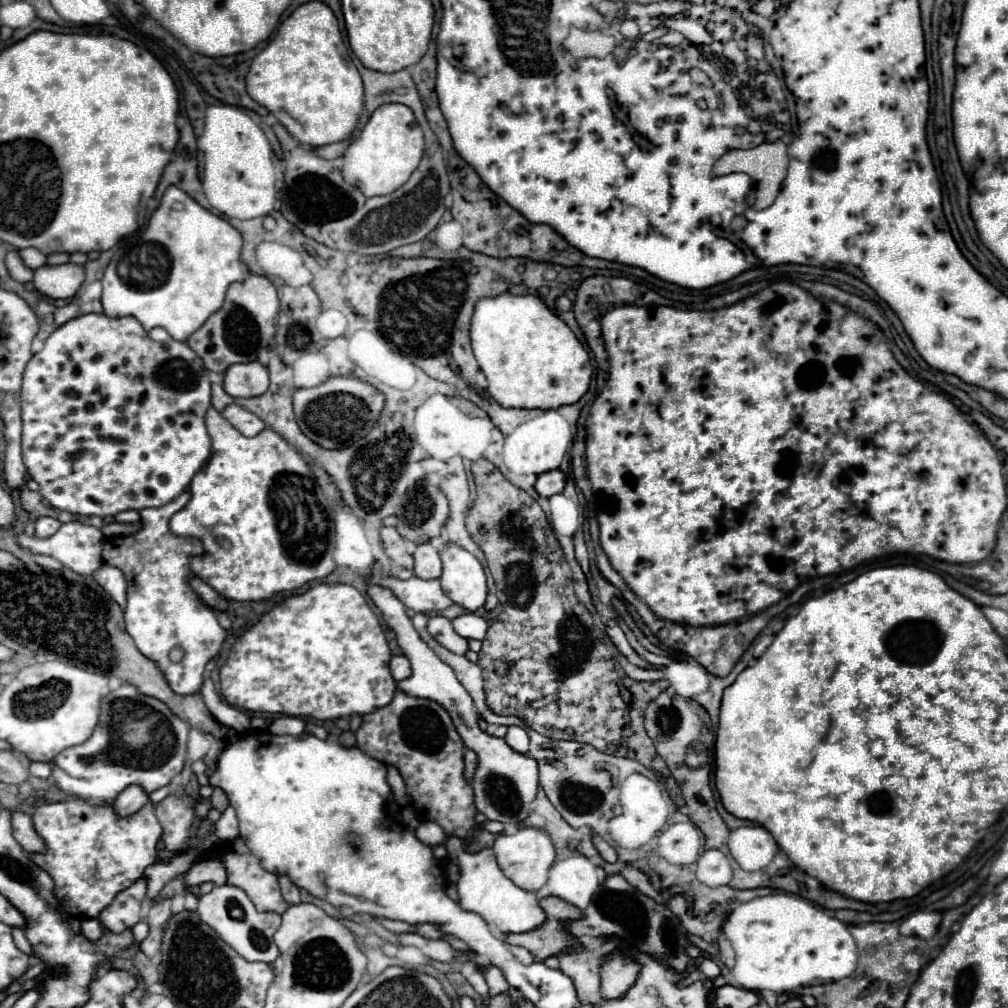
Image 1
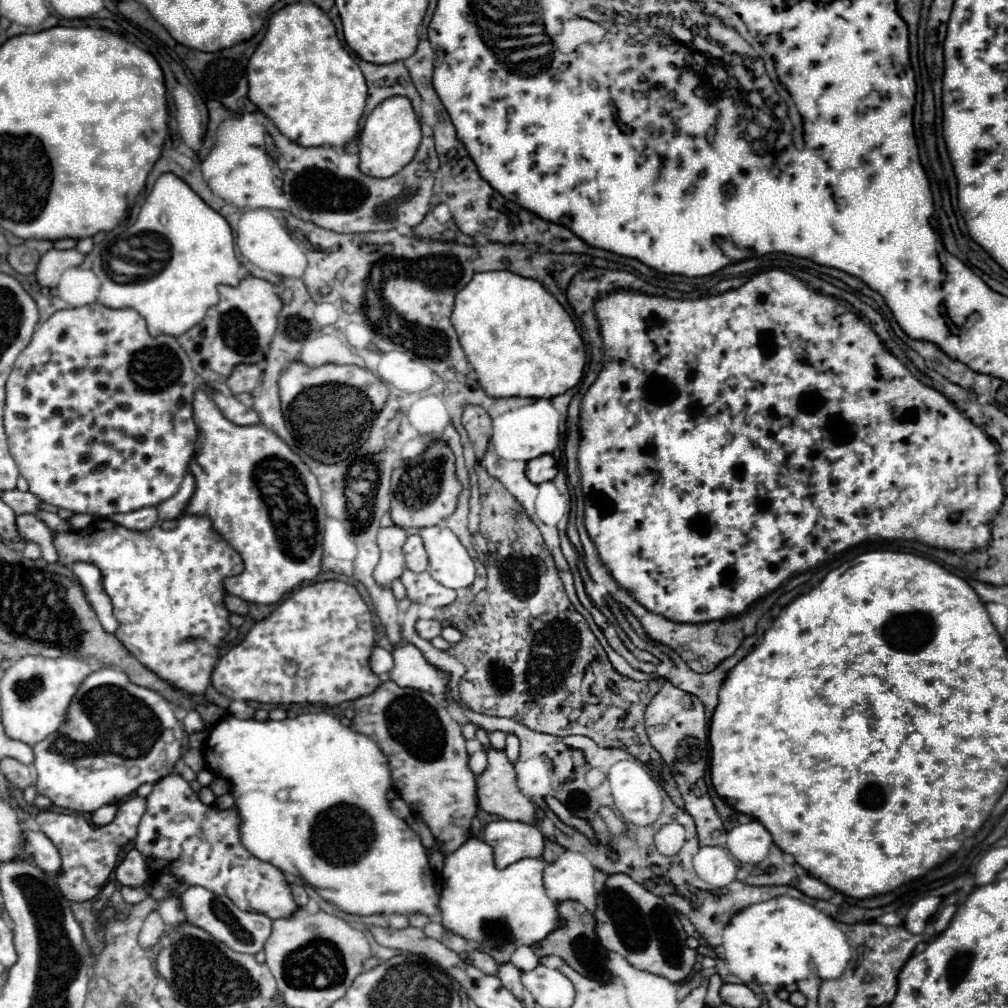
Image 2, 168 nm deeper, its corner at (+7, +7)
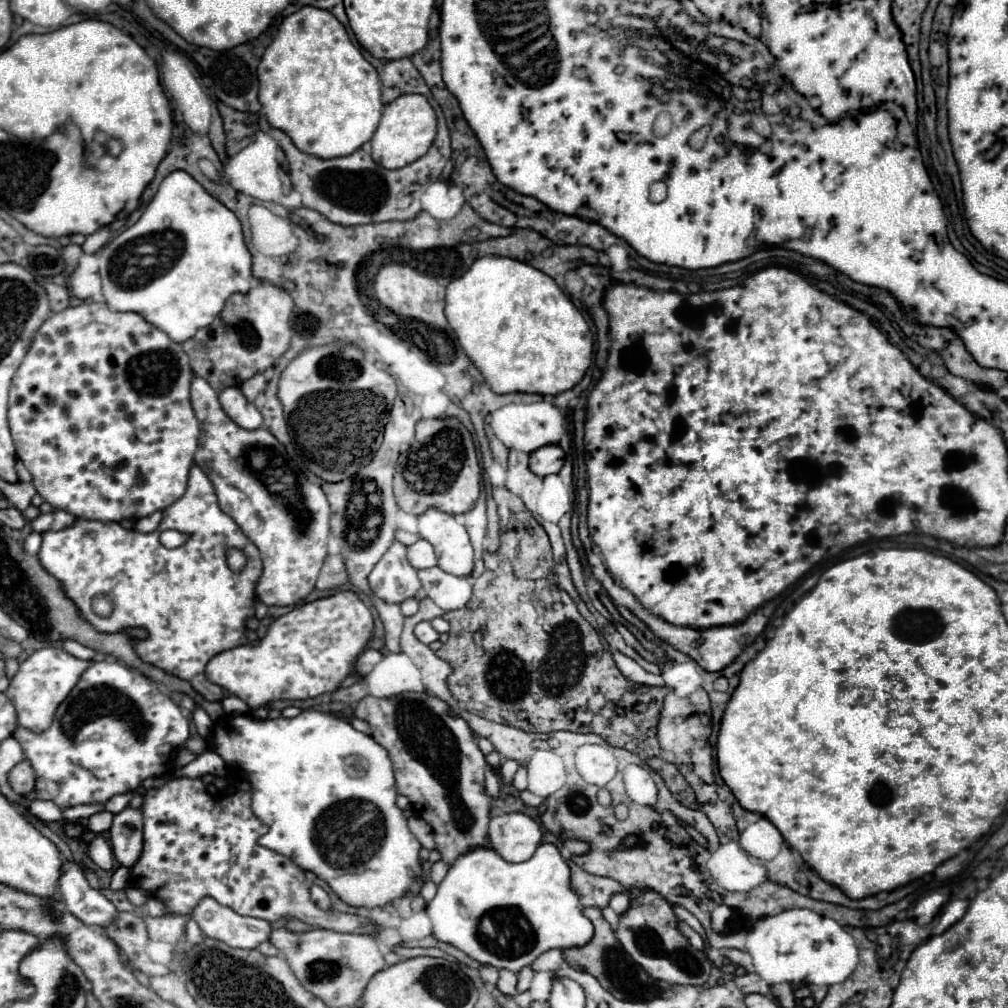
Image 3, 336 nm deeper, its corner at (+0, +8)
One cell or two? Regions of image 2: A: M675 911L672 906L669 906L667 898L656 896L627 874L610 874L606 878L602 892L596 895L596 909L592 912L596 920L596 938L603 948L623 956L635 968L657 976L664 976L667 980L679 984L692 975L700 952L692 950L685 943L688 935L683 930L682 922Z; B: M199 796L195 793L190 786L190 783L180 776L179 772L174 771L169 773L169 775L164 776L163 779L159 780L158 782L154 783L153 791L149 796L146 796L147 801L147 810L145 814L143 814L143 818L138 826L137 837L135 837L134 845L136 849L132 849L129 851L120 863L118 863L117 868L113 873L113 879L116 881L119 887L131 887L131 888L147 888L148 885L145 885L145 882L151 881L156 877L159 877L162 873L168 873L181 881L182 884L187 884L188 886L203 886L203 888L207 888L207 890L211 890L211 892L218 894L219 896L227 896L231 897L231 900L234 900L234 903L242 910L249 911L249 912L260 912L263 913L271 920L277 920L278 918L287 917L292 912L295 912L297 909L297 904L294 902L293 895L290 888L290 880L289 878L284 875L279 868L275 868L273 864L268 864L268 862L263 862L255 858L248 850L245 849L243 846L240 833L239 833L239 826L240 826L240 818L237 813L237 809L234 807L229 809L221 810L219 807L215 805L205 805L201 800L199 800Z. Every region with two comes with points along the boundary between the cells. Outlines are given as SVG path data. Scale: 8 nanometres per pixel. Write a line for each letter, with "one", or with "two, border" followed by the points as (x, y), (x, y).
A: one
B: two, border (136, 848), (145, 858), (147, 869), (153, 878)

